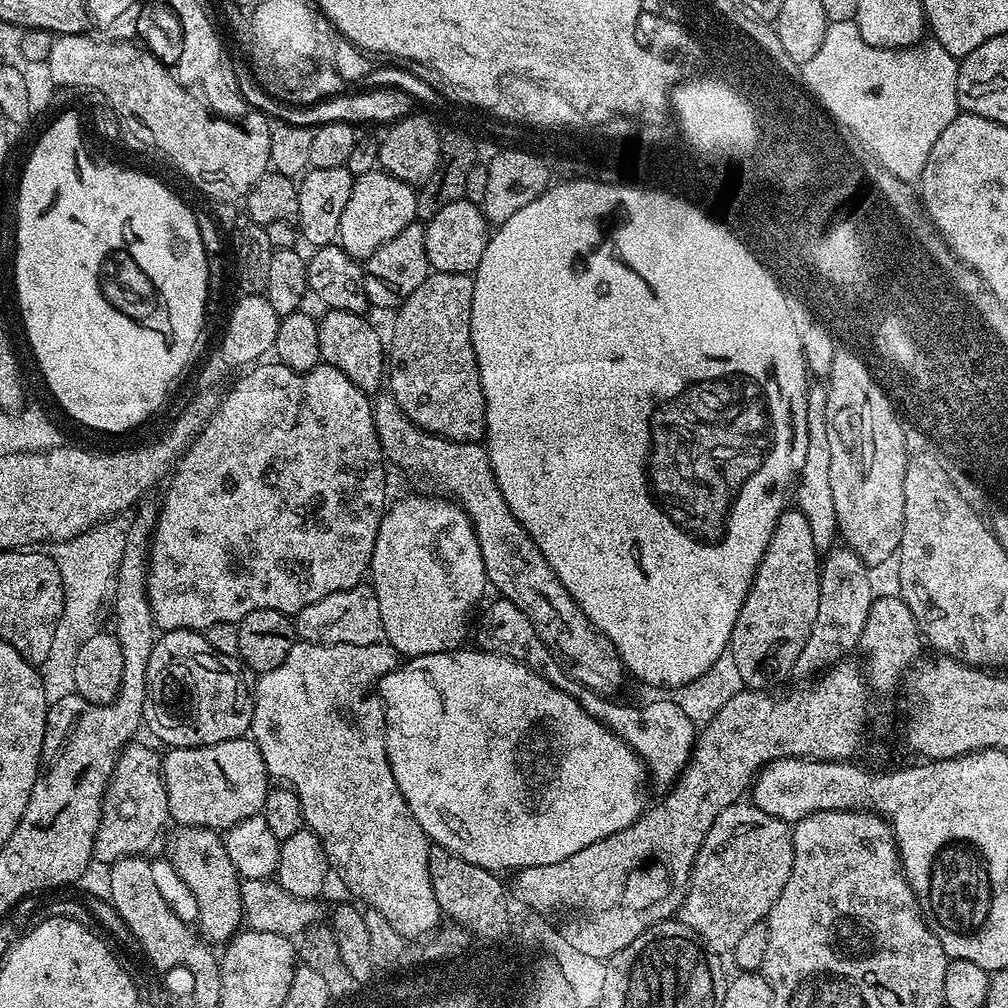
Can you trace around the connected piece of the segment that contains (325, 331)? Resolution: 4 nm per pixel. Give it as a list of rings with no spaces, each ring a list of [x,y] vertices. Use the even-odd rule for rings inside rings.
[[[342,309],[328,310],[318,320],[318,346],[320,359],[334,366],[369,394],[381,391],[386,376],[386,344],[380,341],[380,332],[367,320],[367,315],[350,313]]]

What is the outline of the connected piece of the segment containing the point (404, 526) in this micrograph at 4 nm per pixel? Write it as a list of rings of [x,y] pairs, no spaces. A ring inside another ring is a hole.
[[[431,495],[408,496],[393,503],[384,513],[374,542],[370,572],[376,578],[370,586],[376,592],[378,610],[382,610],[384,640],[404,658],[457,651],[468,632],[468,615],[489,587],[482,550],[467,513],[455,500]]]

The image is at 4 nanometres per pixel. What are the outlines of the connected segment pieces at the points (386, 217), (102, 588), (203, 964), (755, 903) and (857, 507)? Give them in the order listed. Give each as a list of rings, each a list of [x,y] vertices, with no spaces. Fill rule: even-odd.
[[[383,170],[355,177],[350,199],[346,201],[346,210],[342,210],[339,246],[356,261],[367,261],[371,252],[382,246],[382,242],[390,242],[394,234],[406,230],[406,226],[417,219],[416,194],[417,189],[413,185],[402,182]]]
[[[88,528],[79,532],[73,540],[55,541],[51,545],[50,555],[62,574],[64,605],[54,630],[50,654],[46,654],[46,662],[39,665],[38,674],[53,697],[66,697],[74,692],[74,662],[78,658],[78,650],[97,627],[96,615],[100,607],[113,599],[113,595],[108,592],[108,584],[112,584],[112,576],[116,576],[116,564],[120,564],[120,548],[116,548],[116,536],[112,536],[112,532],[108,532],[108,536],[92,536]],[[96,540],[104,540],[104,548],[96,548]]]
[[[143,855],[127,856],[115,860],[107,869],[107,899],[111,901],[131,932],[131,939],[140,943],[142,951],[156,968],[185,968],[191,980],[196,982],[194,994],[212,996],[220,994],[220,961],[217,953],[208,952],[209,945],[168,905],[166,897],[156,885],[156,876]]]
[[[751,802],[731,804],[729,808],[722,810],[722,814],[718,814],[698,850],[688,895],[684,897],[678,913],[678,919],[696,932],[709,953],[732,954],[741,941],[742,934],[754,923],[763,921],[774,902],[778,902],[778,894],[782,894],[782,888],[786,886],[790,870],[794,866],[792,831],[785,820],[758,810]]]
[[[843,355],[834,362],[826,384],[826,402],[832,410],[830,427],[834,433],[830,488],[834,490],[836,526],[847,547],[855,550],[865,564],[875,566],[891,556],[893,559],[900,550],[910,444],[901,437],[887,400],[860,361]]]

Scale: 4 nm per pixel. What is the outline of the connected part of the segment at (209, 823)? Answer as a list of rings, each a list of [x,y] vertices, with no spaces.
[[[241,738],[205,748],[168,748],[162,756],[168,815],[185,828],[227,830],[264,811],[270,787],[268,767],[255,740]]]

